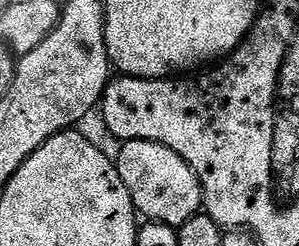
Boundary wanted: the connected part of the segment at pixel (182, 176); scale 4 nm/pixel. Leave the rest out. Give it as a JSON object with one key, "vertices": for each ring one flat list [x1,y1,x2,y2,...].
{"vertices":[[143,140,126,142,120,148,122,150,115,154,117,171,123,184,127,184,127,192,131,192,131,200,142,219,153,224,180,228,202,213,201,182,183,156,171,152,171,148,163,144]]}

